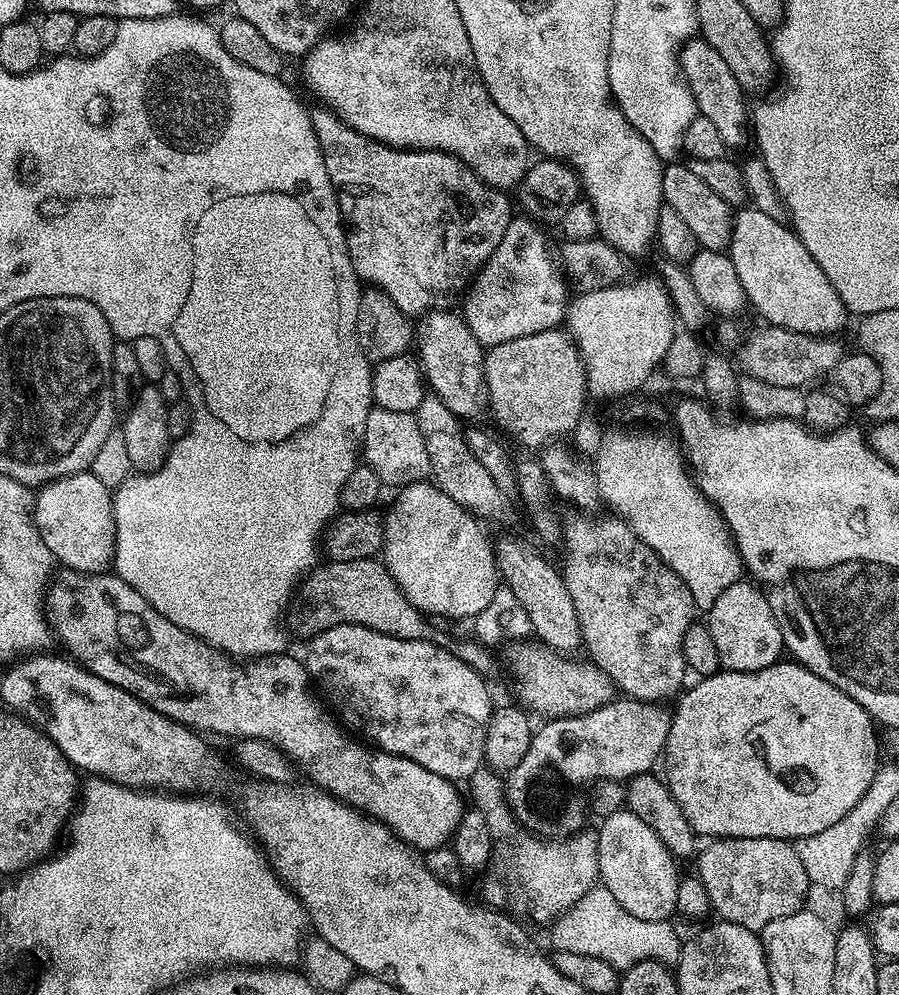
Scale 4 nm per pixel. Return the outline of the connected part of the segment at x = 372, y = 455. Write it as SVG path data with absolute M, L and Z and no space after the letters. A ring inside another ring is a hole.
M373 407L366 418L361 453L365 465L372 468L378 474L381 485L387 487L400 488L405 484L419 483L431 475L430 458L427 457L415 415L410 412Z

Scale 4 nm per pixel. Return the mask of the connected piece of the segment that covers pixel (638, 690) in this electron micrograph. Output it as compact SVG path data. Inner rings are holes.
M580 514L577 520L564 520L562 524L562 544L564 542L564 564L562 563L562 575L566 582L566 590L570 592L570 599L574 602L574 611L578 614L578 626L580 627L580 638L582 648L587 659L597 664L608 677L613 680L617 689L625 697L633 700L650 700L653 702L662 702L666 700L666 696L672 696L676 691L681 691L680 683L684 680L684 672L686 673L686 665L684 655L682 654L682 638L686 636L686 630L694 622L694 614L697 615L698 609L694 598L690 594L690 590L686 586L686 582L682 582L682 578L678 578L678 574L674 570L670 570L670 566L666 566L666 562L662 562L662 558L650 546L646 546L646 542L642 542L642 538L638 538L632 533L632 527L625 524L623 520L615 515L607 514L601 520L591 520L591 515Z

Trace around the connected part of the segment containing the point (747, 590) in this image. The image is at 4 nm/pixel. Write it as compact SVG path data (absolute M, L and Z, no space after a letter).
M742 578L734 586L728 587L715 600L714 606L706 609L706 616L710 638L714 638L723 671L757 672L766 670L766 666L781 659L785 651L782 630L774 618L767 595L755 583Z

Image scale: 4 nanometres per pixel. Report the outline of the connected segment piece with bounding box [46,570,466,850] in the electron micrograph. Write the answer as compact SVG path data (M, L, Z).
M71 570L61 573L51 581L46 594L46 615L55 637L89 672L134 694L154 710L166 714L166 718L201 734L213 732L216 736L232 736L241 740L258 738L278 746L278 750L285 752L293 765L299 771L301 768L317 788L329 792L343 804L357 808L365 816L382 821L398 839L417 850L443 849L455 836L456 827L466 811L456 789L459 787L453 781L434 774L434 770L426 770L426 766L410 762L410 758L379 751L359 739L351 740L337 717L323 703L320 705L316 701L317 693L310 683L307 667L301 661L299 664L294 657L285 654L260 654L249 659L252 660L249 664L239 664L236 661L239 659L229 653L162 618L162 614L158 614L158 610L150 606L150 602L142 598L132 584L127 584L123 576Z

